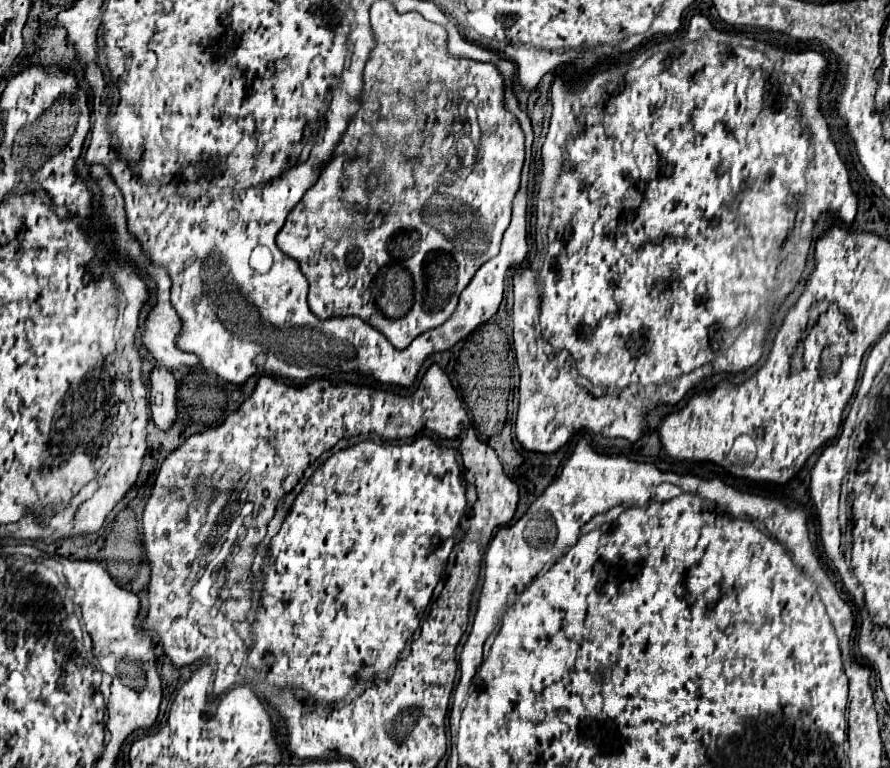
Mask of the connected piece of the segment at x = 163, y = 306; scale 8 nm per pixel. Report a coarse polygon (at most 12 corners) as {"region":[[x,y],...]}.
{"region":[[147,270],[157,302],[143,326],[143,346],[167,370],[199,358],[175,346],[179,316],[169,302],[169,276]]}

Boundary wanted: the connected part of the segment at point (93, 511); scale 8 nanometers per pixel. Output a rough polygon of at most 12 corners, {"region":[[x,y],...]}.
{"region":[[137,422],[99,487],[79,506],[71,534],[97,532],[135,484],[147,451],[147,424]]}

